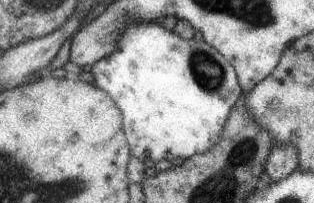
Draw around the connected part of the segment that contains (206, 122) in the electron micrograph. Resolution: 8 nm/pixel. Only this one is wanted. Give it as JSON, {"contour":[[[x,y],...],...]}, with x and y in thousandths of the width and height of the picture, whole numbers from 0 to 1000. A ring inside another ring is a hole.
{"contour":[[[424,103],[404,123],[392,182],[379,182],[379,241],[290,315],[283,350],[296,419],[347,463],[392,557],[392,640],[414,764],[449,803],[462,783],[487,803],[561,778],[592,788],[678,729],[707,685],[732,552],[774,458],[742,325],[694,246],[615,187],[596,202],[481,103]]]}

